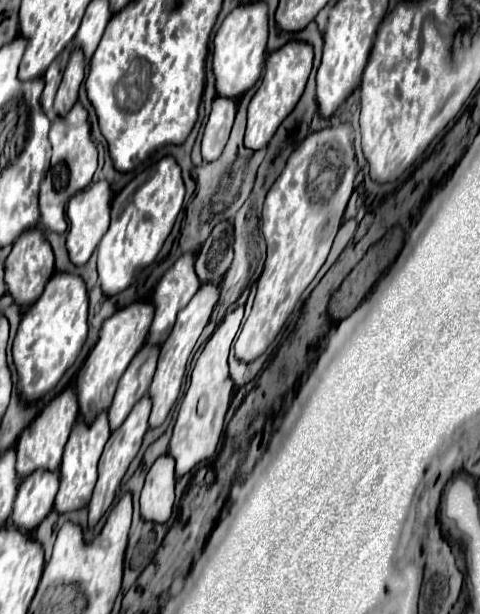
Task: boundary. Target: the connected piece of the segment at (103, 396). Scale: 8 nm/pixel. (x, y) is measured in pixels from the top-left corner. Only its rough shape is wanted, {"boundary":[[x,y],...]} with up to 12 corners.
{"boundary":[[132,302],[104,320],[76,378],[86,422],[106,410],[144,346],[154,306]]}

